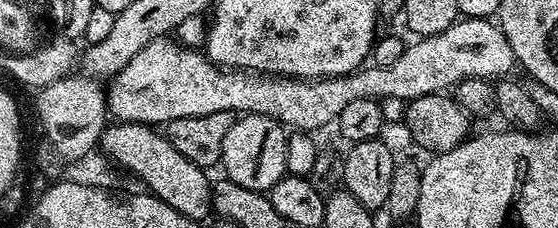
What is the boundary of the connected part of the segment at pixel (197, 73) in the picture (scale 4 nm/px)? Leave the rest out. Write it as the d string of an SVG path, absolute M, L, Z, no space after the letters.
M463 17L441 33L425 35L411 42L415 43L408 42L391 67L367 65L349 75L305 80L272 77L246 69L224 69L212 63L202 50L184 46L171 37L155 39L110 80L105 91L107 110L120 123L148 125L166 125L181 117L233 111L267 115L296 132L315 133L326 123L334 124L345 105L357 98L410 101L450 92L466 79L498 81L510 76L511 70L517 67L505 33L498 22L490 18Z

